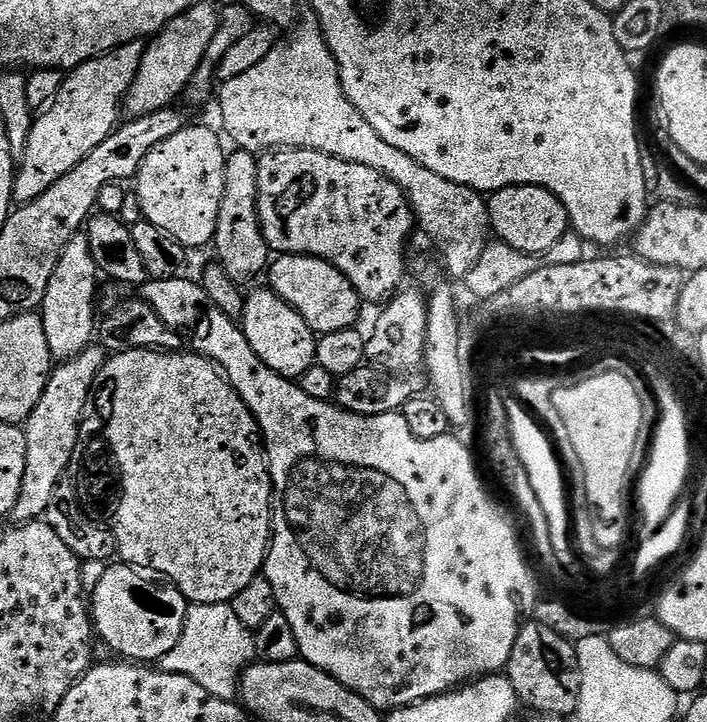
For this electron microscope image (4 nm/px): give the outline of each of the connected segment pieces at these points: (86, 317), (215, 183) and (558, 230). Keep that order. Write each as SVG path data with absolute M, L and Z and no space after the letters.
M78 234L70 238L66 250L62 250L62 258L58 258L58 266L54 266L54 275L50 277L50 286L46 286L46 298L42 305L46 339L53 361L72 360L93 347L98 332L96 276L98 277L98 269L90 254L87 235Z
M185 126L174 138L166 138L166 142L146 154L146 162L142 162L134 181L144 219L158 226L158 230L166 230L170 238L178 238L183 248L189 250L211 245L216 239L226 159L226 151L220 145L221 133L217 132Z
M533 184L526 186L510 186L487 197L488 217L492 223L492 232L503 243L514 246L514 250L528 252L532 256L540 256L548 252L554 242L558 242L570 231L568 212L562 202L550 190L539 188Z

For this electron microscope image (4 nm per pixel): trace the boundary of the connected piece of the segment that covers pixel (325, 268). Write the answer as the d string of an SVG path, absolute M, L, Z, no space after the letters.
M280 254L269 263L266 269L267 287L282 302L286 302L298 314L302 314L302 322L310 326L317 337L341 332L347 328L355 329L360 320L362 301L358 290L330 262L319 260L313 256L290 256Z

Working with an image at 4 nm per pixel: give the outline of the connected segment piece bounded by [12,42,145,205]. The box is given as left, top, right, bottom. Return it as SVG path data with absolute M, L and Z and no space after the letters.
M140 42L124 44L120 48L103 52L101 56L95 56L93 60L82 62L65 75L62 90L58 90L55 104L44 109L32 121L30 138L26 150L19 159L12 182L12 199L17 205L29 204L42 194L46 194L46 190L50 190L50 186L54 186L54 182L58 182L62 174L70 174L70 170L74 170L74 166L78 166L78 162L82 162L86 154L90 154L90 150L102 146L102 142L110 138L110 134L121 123L124 99L128 97L130 86L138 74L138 66L142 62L144 50L145 45Z

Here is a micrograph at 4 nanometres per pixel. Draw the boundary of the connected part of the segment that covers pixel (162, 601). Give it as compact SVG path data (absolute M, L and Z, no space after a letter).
M123 562L105 567L102 582L90 592L95 635L120 655L117 657L128 662L158 662L170 654L184 633L188 606L188 599L171 584L149 578L141 569Z

